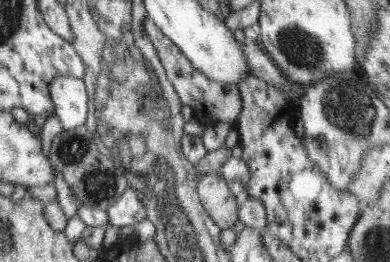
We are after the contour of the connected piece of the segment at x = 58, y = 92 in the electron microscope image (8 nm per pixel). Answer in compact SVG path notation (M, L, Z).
M57 77L49 84L49 95L63 131L71 132L84 126L88 116L88 95L82 79Z

